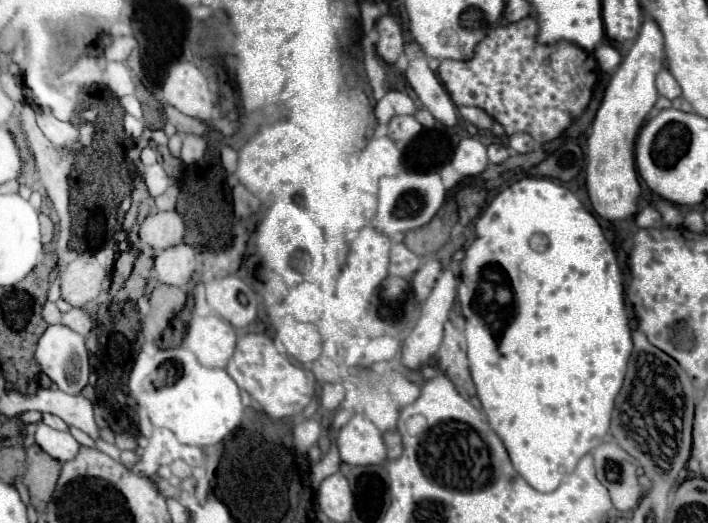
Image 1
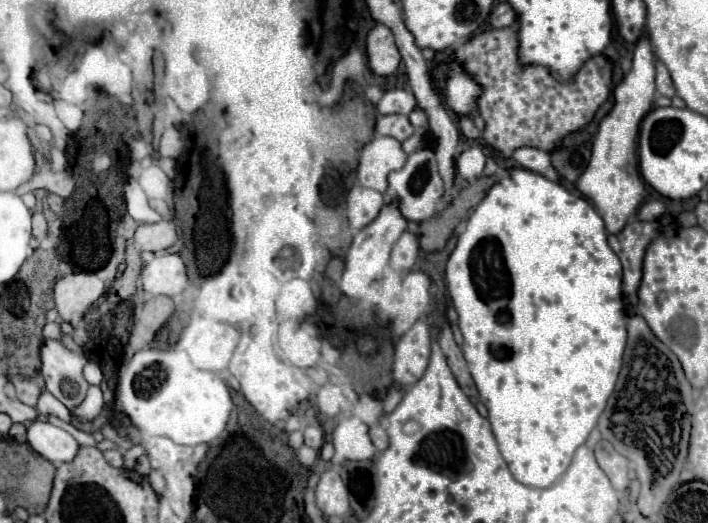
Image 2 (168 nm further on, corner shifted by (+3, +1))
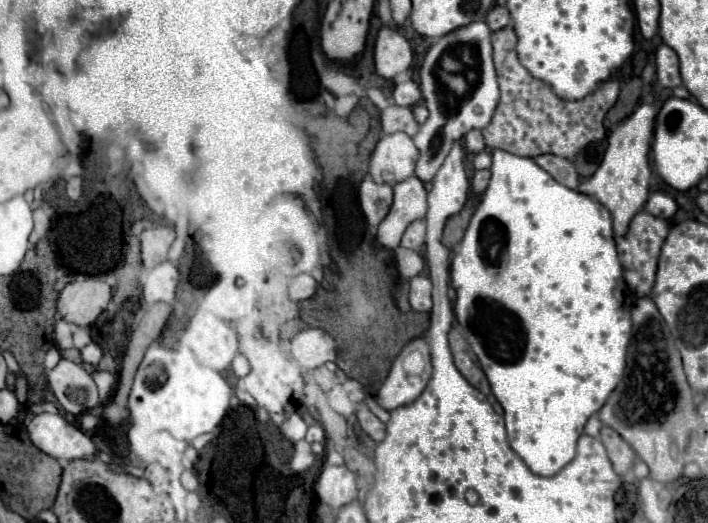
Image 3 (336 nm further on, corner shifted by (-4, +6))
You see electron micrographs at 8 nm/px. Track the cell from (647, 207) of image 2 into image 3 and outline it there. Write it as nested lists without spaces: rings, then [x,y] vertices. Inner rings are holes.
[[[656,191],[650,194],[644,209],[654,217],[670,219],[676,213],[676,201],[669,194],[663,191]]]

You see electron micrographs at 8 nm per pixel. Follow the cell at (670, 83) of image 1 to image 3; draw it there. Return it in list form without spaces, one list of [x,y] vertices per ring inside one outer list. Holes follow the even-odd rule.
[[[660,45],[656,51],[656,71],[658,71],[658,83],[662,87],[680,87],[680,67],[678,67],[678,55],[668,45]]]

